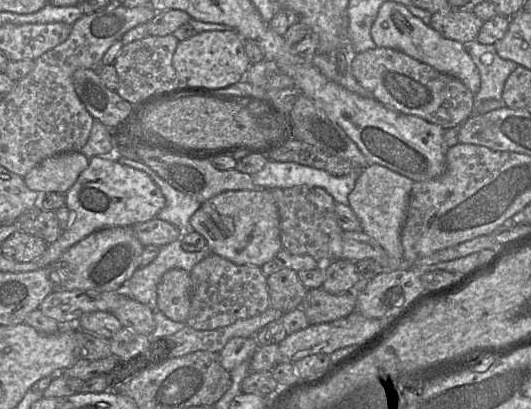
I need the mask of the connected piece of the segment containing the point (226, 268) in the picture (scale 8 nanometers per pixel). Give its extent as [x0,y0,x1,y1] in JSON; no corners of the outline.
[186,253,270,330]

